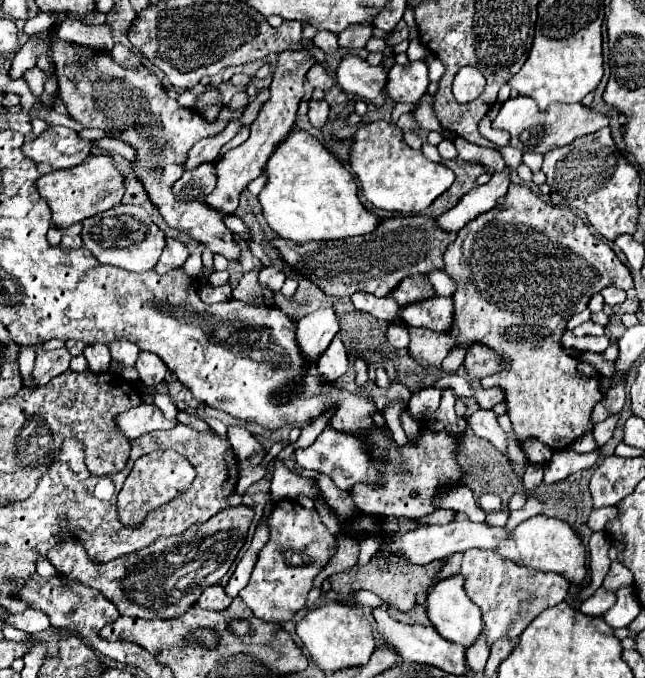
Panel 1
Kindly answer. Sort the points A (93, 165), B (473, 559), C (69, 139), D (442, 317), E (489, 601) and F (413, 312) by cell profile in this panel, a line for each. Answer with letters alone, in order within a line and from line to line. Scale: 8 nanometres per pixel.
A
B E
C
D F

